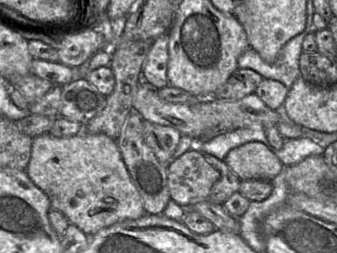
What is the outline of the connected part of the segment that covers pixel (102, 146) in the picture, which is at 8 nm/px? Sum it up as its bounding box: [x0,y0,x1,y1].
[25,130,145,237]

